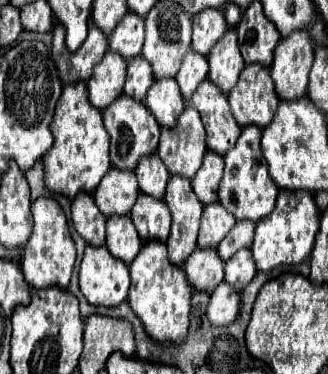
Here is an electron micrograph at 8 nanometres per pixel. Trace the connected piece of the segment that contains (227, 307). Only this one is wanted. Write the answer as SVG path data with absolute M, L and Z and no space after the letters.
M220 284L212 294L210 294L210 304L208 304L208 320L214 326L228 326L236 320L240 312L240 294L230 286L230 284Z

